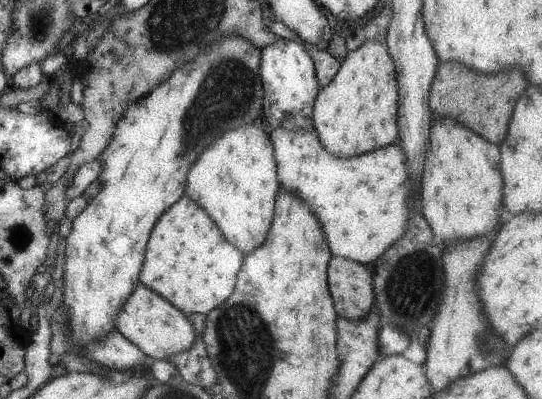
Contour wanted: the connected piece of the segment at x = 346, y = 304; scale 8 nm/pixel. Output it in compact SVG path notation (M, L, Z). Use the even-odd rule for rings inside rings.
M331 256L326 280L335 305L335 311L343 319L361 319L374 303L372 277L365 264Z

